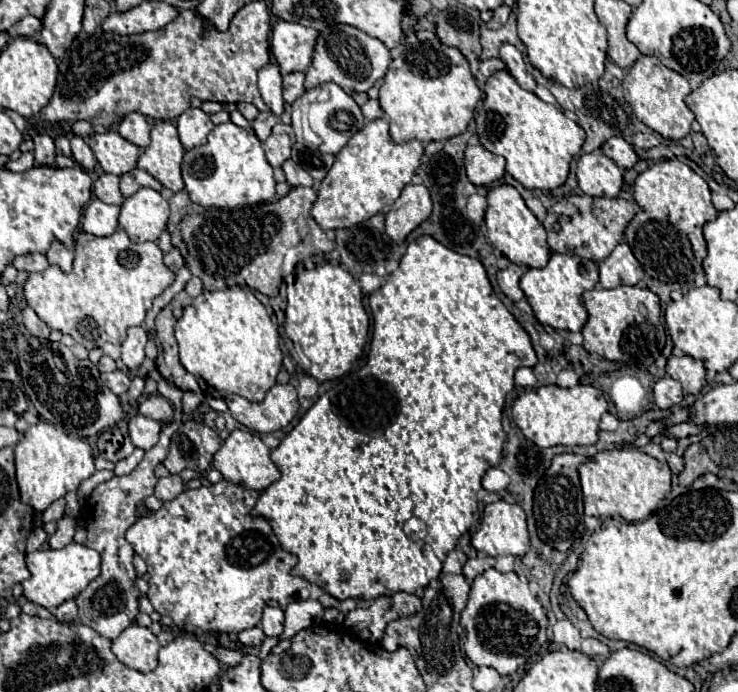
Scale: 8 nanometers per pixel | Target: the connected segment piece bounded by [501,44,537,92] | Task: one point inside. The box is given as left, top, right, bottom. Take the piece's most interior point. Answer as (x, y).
(510, 55)

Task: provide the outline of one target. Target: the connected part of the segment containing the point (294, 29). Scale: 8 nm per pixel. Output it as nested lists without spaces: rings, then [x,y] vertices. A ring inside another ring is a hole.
[[[279,20],[271,32],[271,52],[279,64],[281,74],[307,72],[313,58],[315,40],[317,30],[311,30],[297,22]]]

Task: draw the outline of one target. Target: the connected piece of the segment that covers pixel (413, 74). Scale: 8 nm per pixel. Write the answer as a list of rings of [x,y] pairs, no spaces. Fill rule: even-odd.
[[[437,40],[409,46],[393,58],[379,88],[379,104],[389,118],[389,134],[395,142],[415,138],[427,144],[453,138],[467,130],[479,100],[481,90],[469,72],[465,56],[457,48],[443,46]]]

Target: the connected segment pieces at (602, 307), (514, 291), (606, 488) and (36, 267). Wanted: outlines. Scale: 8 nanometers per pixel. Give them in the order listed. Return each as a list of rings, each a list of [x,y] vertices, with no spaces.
[[[617,286],[617,288],[593,288],[583,292],[583,302],[587,306],[589,312],[589,320],[585,322],[581,334],[583,334],[583,348],[587,352],[595,352],[599,356],[603,356],[605,360],[611,362],[621,362],[625,366],[631,368],[647,368],[649,364],[653,364],[663,346],[665,346],[665,328],[661,324],[661,308],[659,308],[659,298],[649,290],[649,288],[641,288],[641,286]]]
[[[509,264],[505,270],[497,272],[497,284],[501,288],[501,292],[511,298],[513,302],[519,302],[523,298],[523,290],[519,288],[519,278],[525,274],[525,266],[519,264]]]
[[[637,448],[597,452],[579,466],[579,478],[587,516],[621,516],[627,522],[639,522],[653,514],[671,488],[669,466]]]
[[[23,254],[13,260],[13,266],[25,272],[43,272],[49,268],[49,262],[45,254]]]

